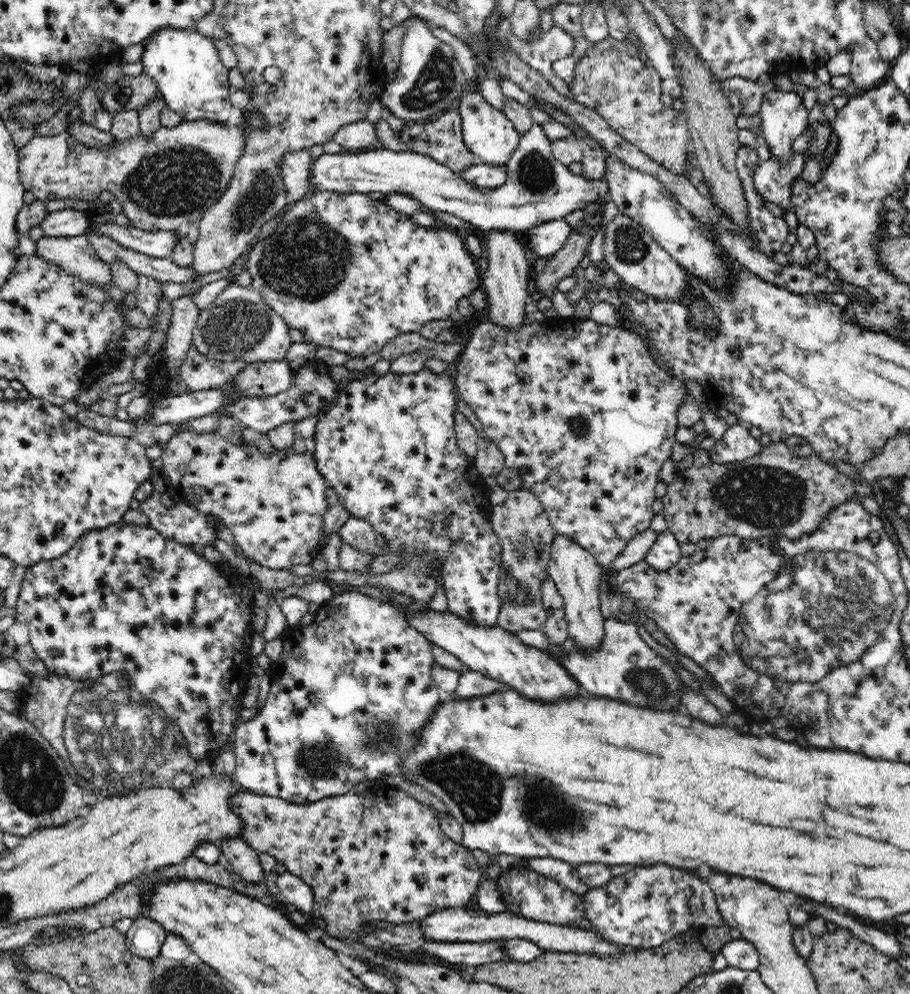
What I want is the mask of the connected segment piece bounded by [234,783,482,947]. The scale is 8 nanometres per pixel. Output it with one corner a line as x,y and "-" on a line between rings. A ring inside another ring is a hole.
382,783
379,785
367,785
348,794
342,794
339,797
324,798
322,801
312,805
295,805
282,801
278,797
257,795
248,791
238,794
238,799
235,800
234,806
238,809
239,815
243,816
243,821
246,823
246,832
242,836
244,842
258,853
266,852
272,855
277,860
279,868
290,871
290,873
308,883
314,893
317,915
322,919
326,919
326,924
336,926
340,934
352,938
354,942
358,941
360,947
362,947
360,939
368,936
361,929
362,925
372,921
386,921
392,924
419,922
438,909
466,907
466,904
472,900
472,896
477,893
480,880
482,880
482,868
476,863
472,851
461,843
452,841
443,833
437,812
431,806
422,804
422,802
414,799
405,791
398,789
398,787
393,788

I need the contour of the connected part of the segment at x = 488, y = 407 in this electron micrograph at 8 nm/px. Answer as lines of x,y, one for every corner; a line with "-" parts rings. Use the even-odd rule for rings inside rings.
556,316
546,319
542,324
535,322
520,327
502,327
490,320
483,321
463,346
455,364
455,371
453,385
458,400
464,400
476,414
482,424
482,437
492,441
501,450
505,458
505,467
514,470
522,478
524,488
538,497
557,534
571,538
577,545
592,553
600,565
608,568
613,559
624,550
628,541
650,528
650,521
654,515
652,504
656,500
654,488
658,484
660,470
664,462
671,458
672,446
677,441
675,434
679,426
680,406
690,395
683,379
673,376
654,363
652,355
648,354
644,343
636,334
623,328
598,324
589,318
580,320
574,316
570,319
559,319

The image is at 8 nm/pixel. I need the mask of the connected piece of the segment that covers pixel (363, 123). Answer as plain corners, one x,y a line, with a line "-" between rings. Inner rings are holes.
364,119
339,128
333,140
340,144
343,151
361,152
371,150
379,146
374,130
374,124

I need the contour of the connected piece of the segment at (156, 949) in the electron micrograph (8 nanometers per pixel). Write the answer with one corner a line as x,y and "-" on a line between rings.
140,916
132,921
130,930
125,933
127,948
142,960
153,959
159,956
167,933
158,922

